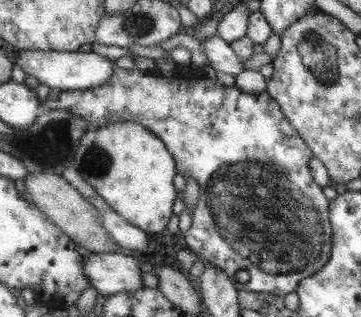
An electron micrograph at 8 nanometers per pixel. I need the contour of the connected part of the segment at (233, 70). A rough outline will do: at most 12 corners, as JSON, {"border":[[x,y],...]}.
{"border":[[217,35],[202,40],[213,70],[233,78],[244,71],[243,62]]}

